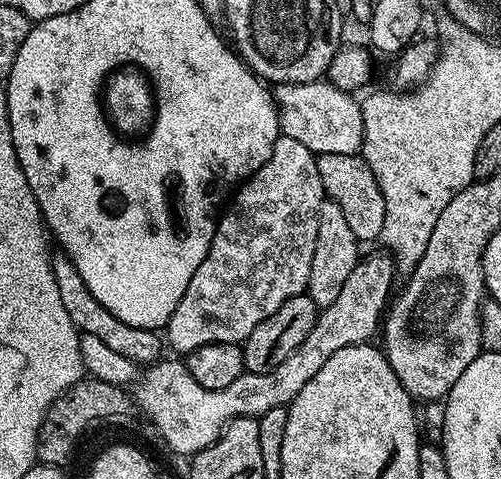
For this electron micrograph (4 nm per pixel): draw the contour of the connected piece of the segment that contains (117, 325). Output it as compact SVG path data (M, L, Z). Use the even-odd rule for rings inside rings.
M58 271L55 275L55 283L59 283L59 296L63 298L63 308L67 310L67 315L71 315L71 323L87 335L96 335L106 347L111 347L118 355L123 355L126 363L133 361L140 367L148 367L162 360L161 345L163 349L163 337L156 329L144 329L143 327L131 327L131 323L123 323L123 319L115 319L91 291L87 291L87 283L83 283L83 278L72 271Z

